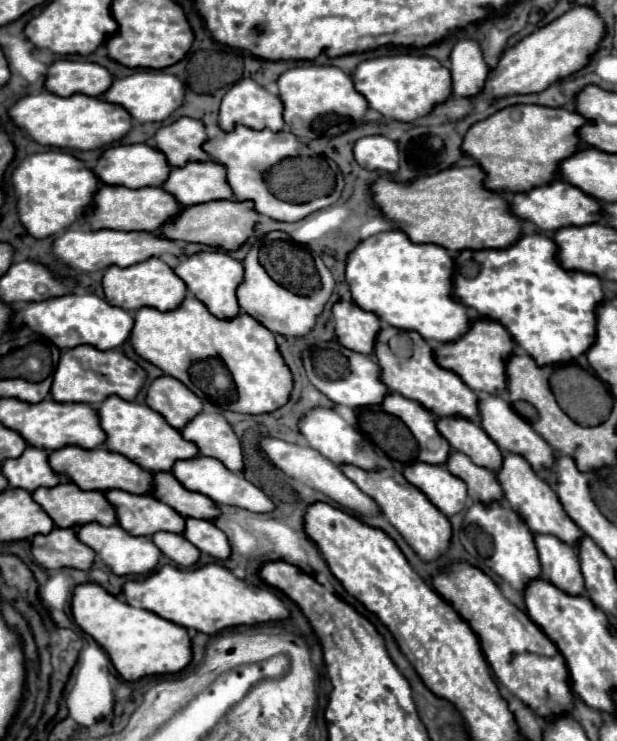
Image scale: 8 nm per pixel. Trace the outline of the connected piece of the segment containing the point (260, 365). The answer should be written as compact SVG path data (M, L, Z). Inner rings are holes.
M187 295L175 311L161 313L153 307L139 309L135 313L131 345L143 359L151 361L167 375L183 383L189 381L187 379L189 367L195 363L191 367L191 379L211 399L221 399L227 393L231 393L235 381L237 401L229 405L229 409L235 413L249 413L249 415L271 413L283 407L293 391L293 375L287 363L283 361L283 355L277 349L275 335L267 327L261 327L261 323L257 323L251 315L245 313L229 321L217 319L193 295ZM209 357L219 357L219 359L209 359ZM213 369L215 369L215 383L213 383Z

